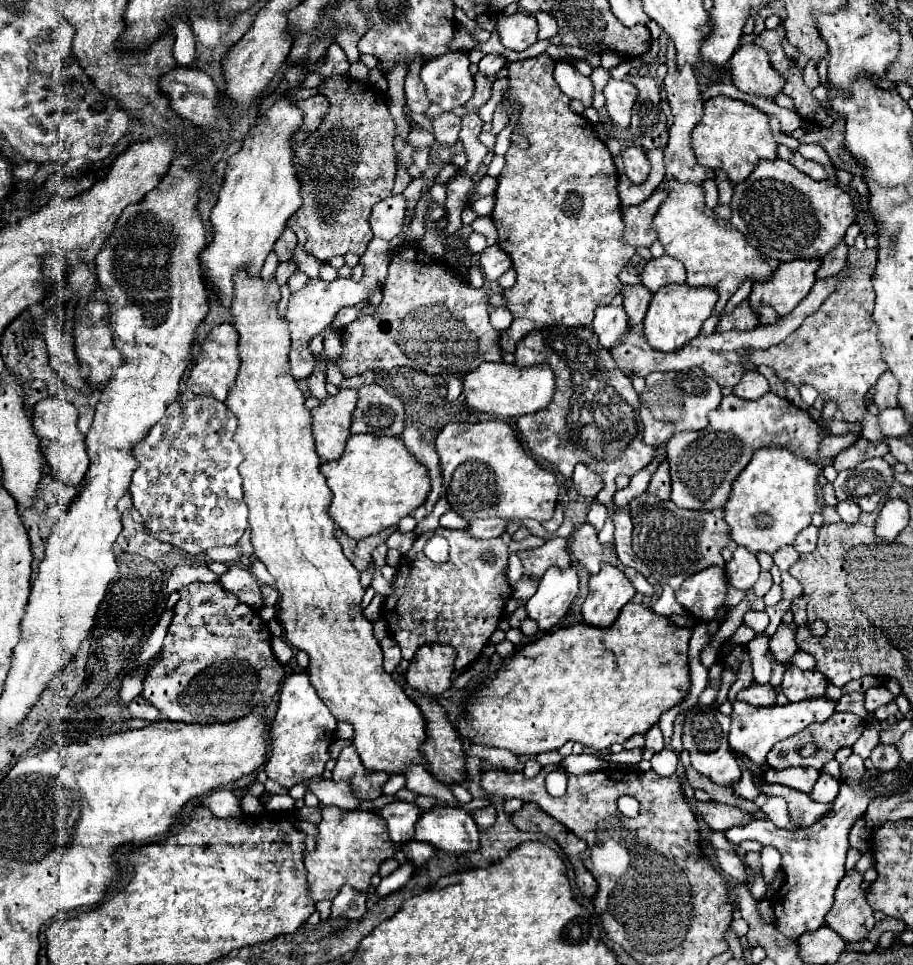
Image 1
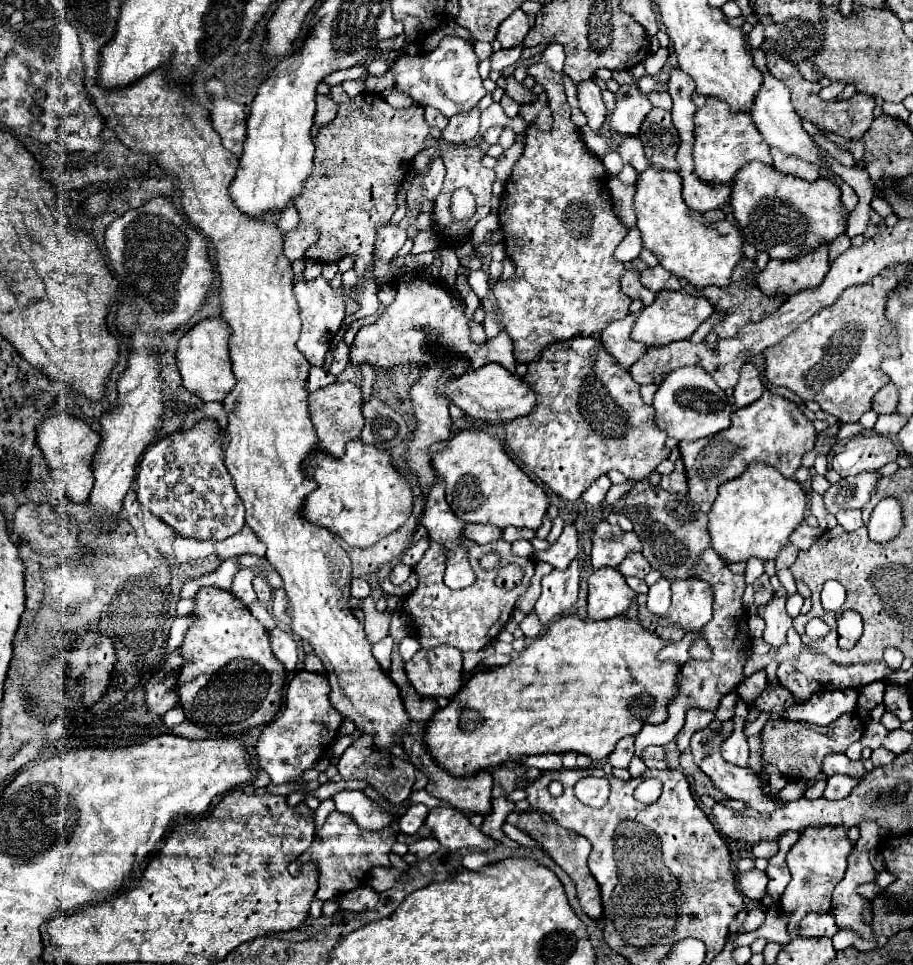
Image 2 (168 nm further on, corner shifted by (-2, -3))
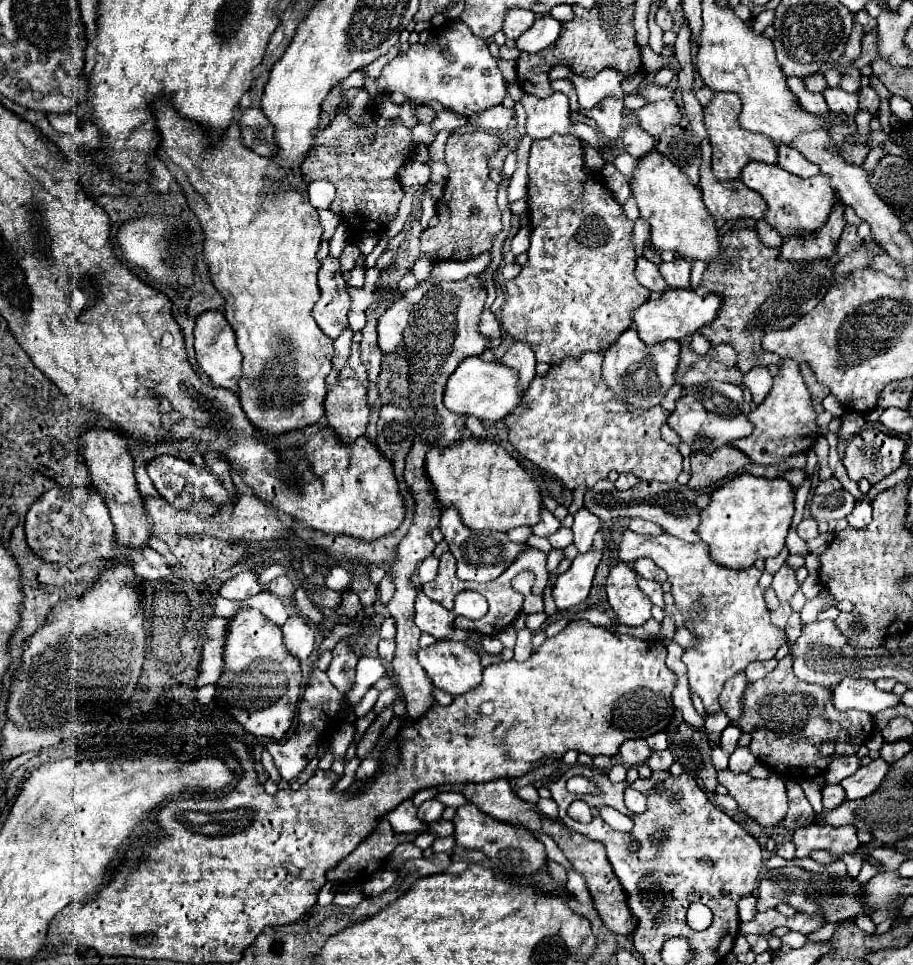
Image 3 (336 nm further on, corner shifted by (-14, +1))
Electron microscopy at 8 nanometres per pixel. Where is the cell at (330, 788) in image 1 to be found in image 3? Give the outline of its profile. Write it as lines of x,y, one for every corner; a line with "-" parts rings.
405,800
401,802
395,810
391,810
387,816
389,824
393,826
395,832
427,832
429,830
429,824
427,822
421,822
417,818
417,808
413,804
413,800

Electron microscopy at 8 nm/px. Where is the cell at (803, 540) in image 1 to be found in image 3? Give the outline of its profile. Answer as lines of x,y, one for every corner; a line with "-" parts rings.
807,518
803,520
799,526
797,526
797,534
803,538
803,540
811,540
815,536
819,536
819,530
817,530
817,522

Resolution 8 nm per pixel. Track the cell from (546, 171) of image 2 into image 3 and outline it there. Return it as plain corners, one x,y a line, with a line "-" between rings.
555,134
547,140
535,140
531,146
531,154
529,154
529,170
527,170
529,182
527,182
527,192
529,192
529,216
531,216
531,248
529,248
529,262
523,266
521,276
515,280
509,280
505,284
507,288
507,300
503,304
501,310
501,326
505,328
505,332
525,344
531,344
537,362
547,362
549,366
557,366
561,364
561,360
565,358
575,358
579,360
585,352
605,352
611,344
615,344
615,340
619,338
619,334
623,334
625,330
631,328
631,312
635,308
639,308
639,304
649,300
649,290
643,288
637,280
635,280
635,248
631,244
631,230
633,230
633,222
625,216
623,208
617,204
617,200
611,196
611,192
605,188
605,184
585,172
583,168
583,148
581,148
581,140
577,136
561,136

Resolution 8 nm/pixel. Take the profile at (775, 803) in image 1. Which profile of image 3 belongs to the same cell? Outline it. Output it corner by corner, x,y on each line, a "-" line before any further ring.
721,770
719,782
737,800
739,810
761,826
777,826
785,818
787,788
777,774
771,774
765,780
757,780
749,774

